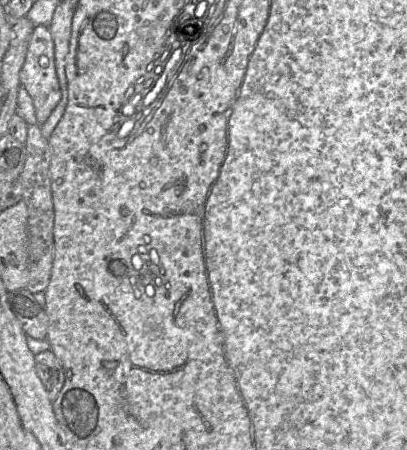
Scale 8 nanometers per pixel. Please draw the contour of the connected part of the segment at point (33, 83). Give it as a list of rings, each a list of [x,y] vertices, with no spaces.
[[[47,25],[35,26],[20,71],[20,83],[32,98],[41,126],[58,105],[62,92],[55,66],[54,42]]]

